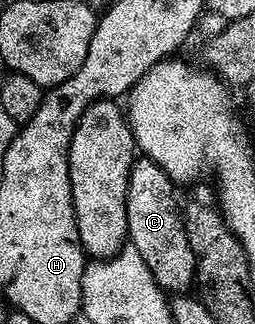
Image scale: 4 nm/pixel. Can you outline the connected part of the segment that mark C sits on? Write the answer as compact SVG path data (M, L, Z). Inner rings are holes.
M136 159L129 174L129 190L125 198L127 239L145 258L145 266L149 266L153 278L167 294L186 293L195 282L196 258L185 234L180 205L175 205L175 191L175 181L167 177L157 162Z

